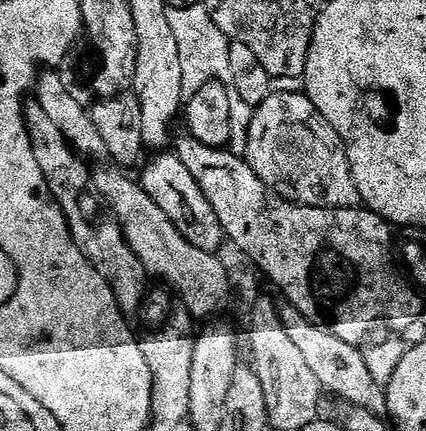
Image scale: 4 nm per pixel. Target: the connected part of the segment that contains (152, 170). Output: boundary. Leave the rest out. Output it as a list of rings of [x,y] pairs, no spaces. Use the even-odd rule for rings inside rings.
[[[160,152],[154,155],[156,157],[140,176],[141,184],[192,245],[203,252],[219,253],[226,235],[217,213],[204,195],[203,188],[182,160],[175,153],[168,153]]]

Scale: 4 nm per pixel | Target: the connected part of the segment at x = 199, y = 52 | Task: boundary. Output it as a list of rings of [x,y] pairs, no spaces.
[[[201,4],[193,8],[192,13],[184,10],[178,18],[174,20],[177,40],[183,51],[183,78],[184,87],[187,91],[193,92],[201,89],[206,83],[211,83],[216,78],[226,78],[234,66],[235,82],[232,82],[235,91],[241,96],[247,96],[249,105],[257,103],[257,96],[251,94],[254,82],[248,78],[246,71],[250,65],[255,65],[255,53],[247,50],[245,45],[238,42],[233,43],[231,37],[222,31],[216,21],[212,18],[211,9],[207,5]]]

